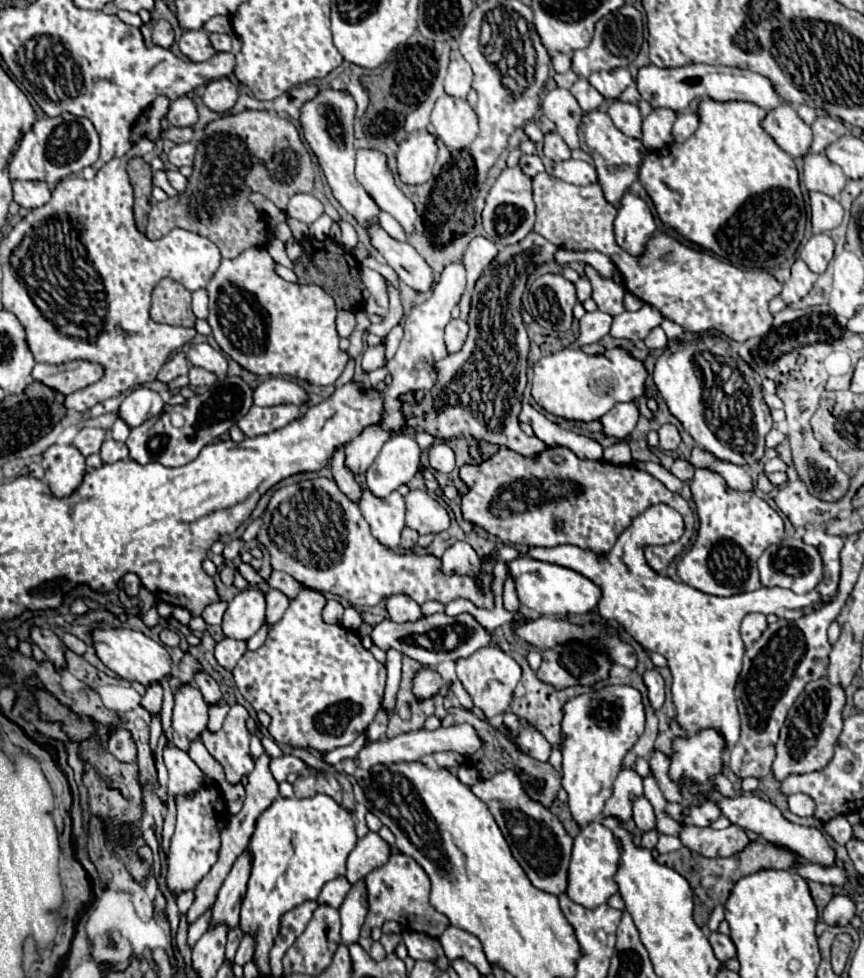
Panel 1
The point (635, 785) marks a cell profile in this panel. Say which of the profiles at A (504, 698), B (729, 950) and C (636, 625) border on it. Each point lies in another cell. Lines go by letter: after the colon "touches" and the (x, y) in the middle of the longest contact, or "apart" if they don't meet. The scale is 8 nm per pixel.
A: apart
B: apart
C: apart

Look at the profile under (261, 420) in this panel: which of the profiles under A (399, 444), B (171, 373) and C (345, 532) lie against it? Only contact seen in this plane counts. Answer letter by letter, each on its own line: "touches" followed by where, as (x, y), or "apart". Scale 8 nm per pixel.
A: apart
B: apart
C: apart

